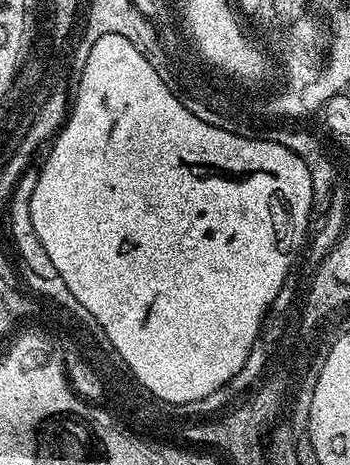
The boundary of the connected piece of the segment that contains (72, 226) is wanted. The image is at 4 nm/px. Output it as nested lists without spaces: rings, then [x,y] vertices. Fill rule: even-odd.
[[[107,37],[94,46],[92,58],[79,66],[80,82],[77,85],[75,82],[70,112],[51,142],[52,150],[44,165],[39,166],[38,183],[34,195],[30,195],[30,215],[34,231],[38,231],[42,247],[46,247],[46,255],[54,262],[56,275],[66,283],[78,303],[98,319],[114,347],[118,347],[120,353],[128,357],[132,369],[140,373],[140,381],[144,381],[148,389],[156,389],[160,397],[168,397],[168,401],[192,401],[192,397],[216,389],[224,377],[232,377],[232,373],[240,369],[244,353],[248,353],[255,342],[258,322],[272,308],[273,298],[292,273],[292,264],[300,253],[300,244],[308,229],[308,216],[312,213],[314,184],[306,163],[302,163],[294,151],[272,141],[231,134],[196,118],[172,93],[159,72],[150,72],[148,64],[140,62],[139,54],[118,38]]]

